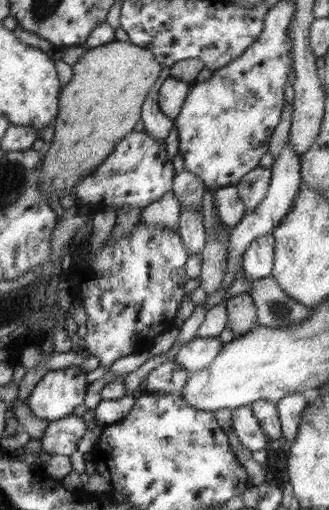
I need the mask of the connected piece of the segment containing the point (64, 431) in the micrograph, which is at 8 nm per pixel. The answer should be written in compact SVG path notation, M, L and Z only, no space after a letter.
M74 414L62 420L49 422L42 440L41 449L54 455L71 455L77 451L77 443L85 434L87 426L82 417Z

